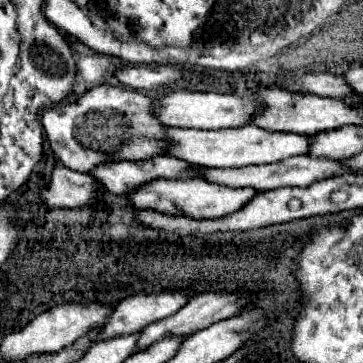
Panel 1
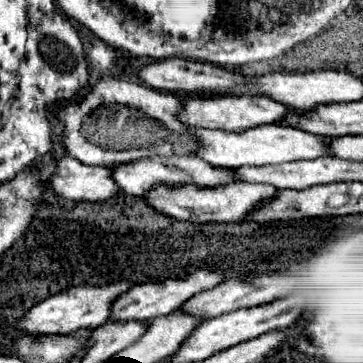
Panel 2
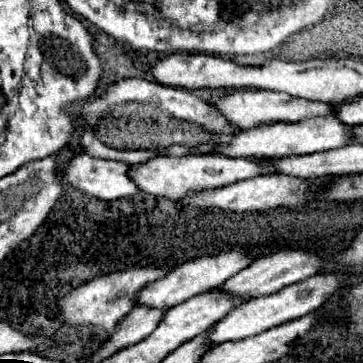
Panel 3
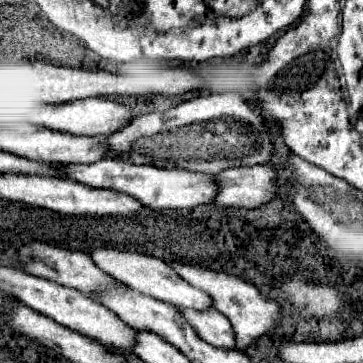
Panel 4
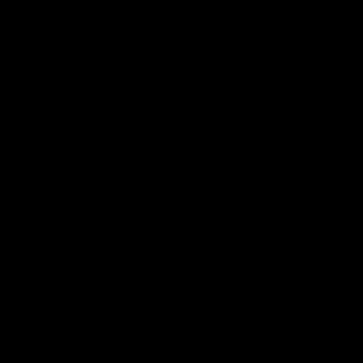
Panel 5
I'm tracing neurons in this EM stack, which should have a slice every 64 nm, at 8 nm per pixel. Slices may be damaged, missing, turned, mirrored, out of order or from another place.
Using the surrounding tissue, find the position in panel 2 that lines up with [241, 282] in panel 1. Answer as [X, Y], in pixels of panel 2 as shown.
[235, 282]

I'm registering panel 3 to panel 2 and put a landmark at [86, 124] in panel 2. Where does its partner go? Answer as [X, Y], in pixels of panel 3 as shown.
[89, 120]

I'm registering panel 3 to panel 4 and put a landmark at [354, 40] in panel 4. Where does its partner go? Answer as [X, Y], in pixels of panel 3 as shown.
[16, 26]

